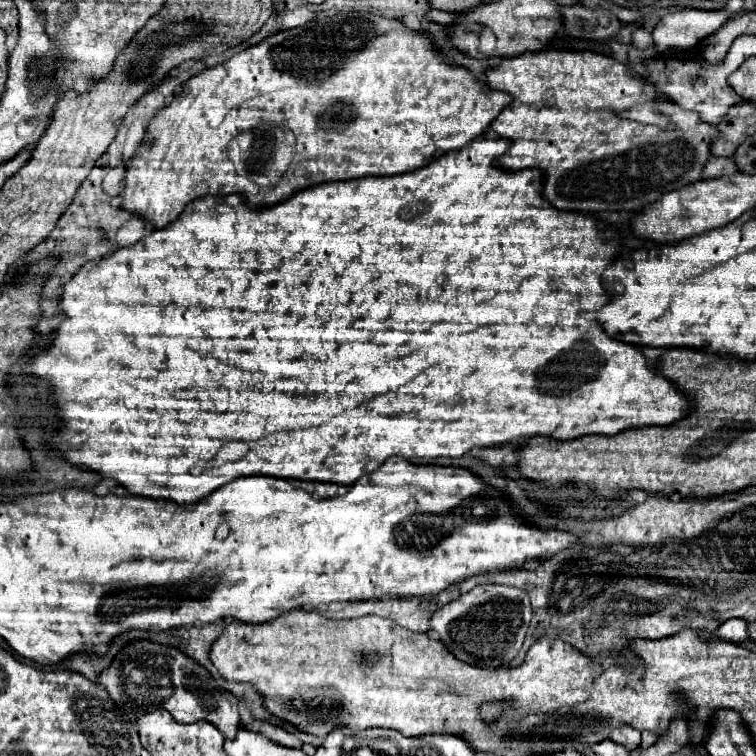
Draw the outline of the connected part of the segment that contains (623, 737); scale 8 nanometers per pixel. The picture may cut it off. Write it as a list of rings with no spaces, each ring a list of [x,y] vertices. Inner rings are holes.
[[[617,727],[611,731],[609,739],[631,749],[631,747],[637,747],[641,743],[641,733],[635,727]]]

